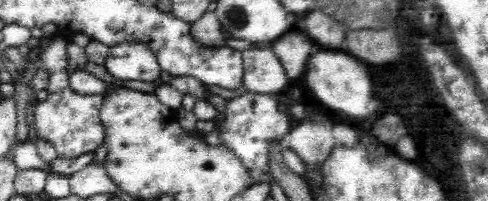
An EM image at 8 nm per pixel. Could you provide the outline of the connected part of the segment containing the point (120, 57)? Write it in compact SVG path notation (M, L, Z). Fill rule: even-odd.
M134 39L111 46L104 65L118 80L150 82L162 71L149 44Z

